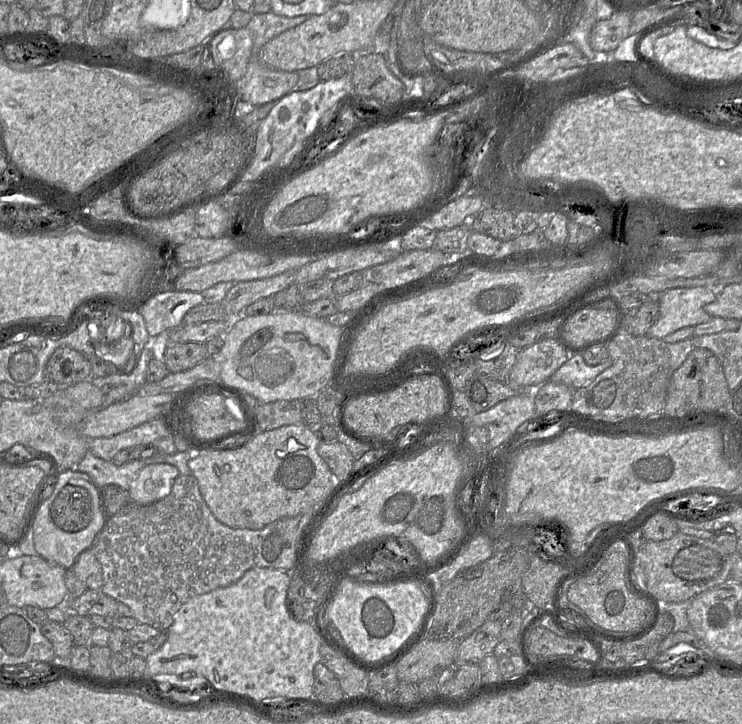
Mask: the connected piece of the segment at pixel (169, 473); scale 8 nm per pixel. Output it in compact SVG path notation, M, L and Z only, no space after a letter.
M150 464L139 471L128 492L136 505L149 505L165 498L179 475L171 464Z

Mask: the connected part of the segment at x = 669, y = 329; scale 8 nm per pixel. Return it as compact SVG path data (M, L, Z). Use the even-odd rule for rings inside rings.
M705 287L674 288L660 292L659 316L646 336L662 339L678 329L710 321L711 316L704 306L716 297L716 289Z

